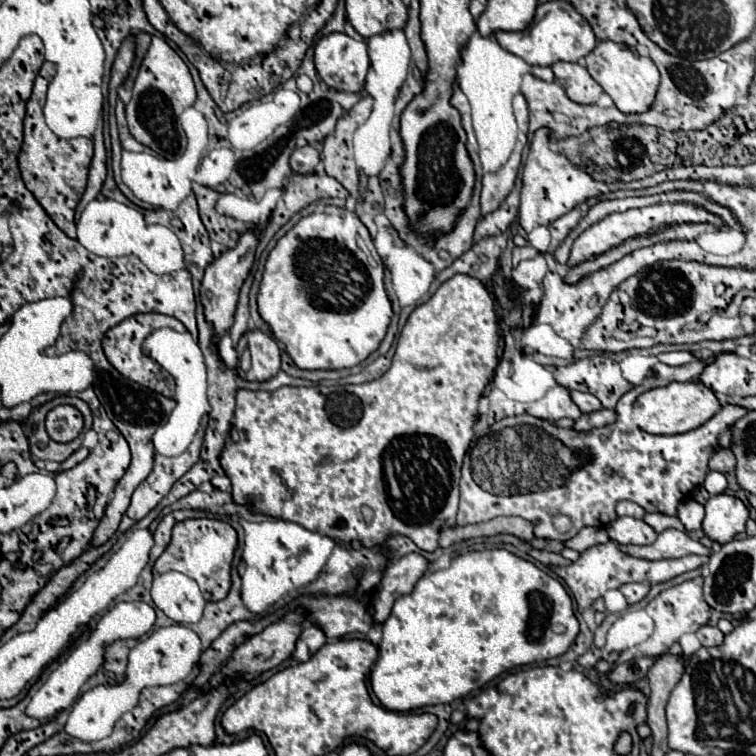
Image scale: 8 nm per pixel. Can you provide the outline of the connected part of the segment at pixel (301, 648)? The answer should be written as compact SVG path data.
M304 625L300 637L298 637L298 643L296 643L296 649L294 649L294 659L304 663L308 661L322 645L326 643L326 637L324 633L320 631L320 627L316 625Z

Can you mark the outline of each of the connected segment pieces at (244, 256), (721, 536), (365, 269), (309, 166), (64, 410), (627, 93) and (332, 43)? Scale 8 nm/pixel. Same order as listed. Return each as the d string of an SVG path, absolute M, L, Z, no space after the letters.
M248 229L246 233L240 235L236 247L226 249L220 257L216 257L210 263L210 267L206 267L202 287L200 287L200 297L202 297L206 319L214 327L214 343L218 341L218 337L222 333L226 333L230 329L230 325L234 321L234 309L236 309L236 303L238 303L238 291L240 291L242 283L246 281L246 277L248 277L248 273L252 269L256 247L258 247L258 235L256 235L254 229Z
M714 495L706 501L706 517L702 521L702 531L708 539L720 545L732 541L738 533L746 529L748 507L732 495Z
M326 205L302 217L270 251L258 293L258 311L272 327L274 339L286 345L300 369L344 369L362 363L382 343L392 319L392 303L384 289L384 263L366 225L348 209Z
M312 145L296 149L290 157L290 167L296 173L312 173L318 163L320 163L320 151L316 151Z
M58 405L46 417L46 431L58 443L76 439L82 431L82 415L72 405Z
M598 41L596 47L586 55L586 69L594 81L612 97L622 113L642 113L646 111L656 95L660 75L650 57L640 57L632 49L614 41Z
M346 33L324 35L314 49L316 71L336 91L362 91L370 55L364 41L356 41Z

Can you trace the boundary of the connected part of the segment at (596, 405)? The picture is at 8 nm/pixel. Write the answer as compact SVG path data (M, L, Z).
M572 391L570 395L572 395L576 407L578 407L582 413L594 413L594 411L600 411L600 409L602 409L602 403L600 403L594 395L590 395L590 393Z

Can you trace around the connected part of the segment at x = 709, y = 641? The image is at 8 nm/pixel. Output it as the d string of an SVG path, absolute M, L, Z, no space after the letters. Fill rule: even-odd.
M704 625L696 631L696 637L700 639L700 643L704 647L720 647L724 643L724 635L718 627L712 627L712 625Z

